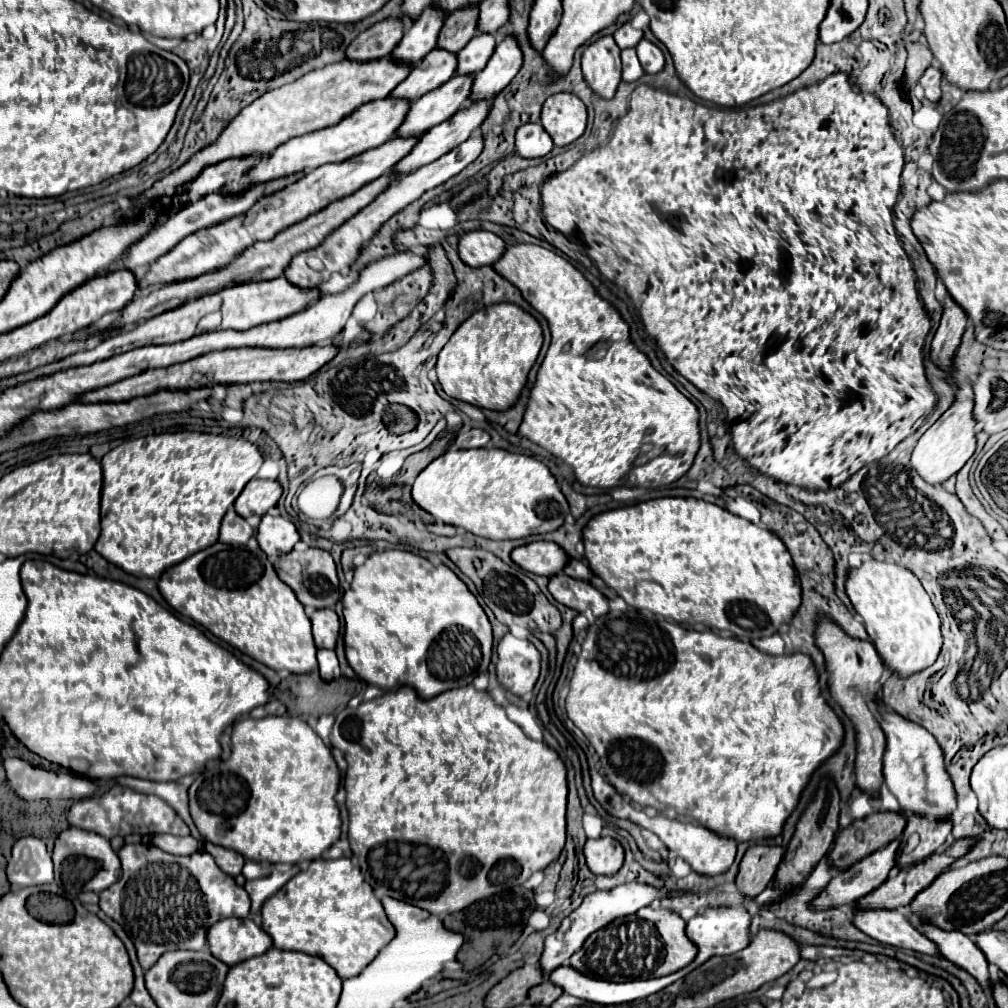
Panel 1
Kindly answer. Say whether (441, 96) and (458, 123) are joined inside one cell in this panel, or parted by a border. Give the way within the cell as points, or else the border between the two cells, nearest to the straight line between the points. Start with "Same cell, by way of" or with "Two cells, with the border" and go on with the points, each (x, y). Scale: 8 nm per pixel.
Two cells, with the border (421, 136), (432, 129), (432, 127), (442, 124), (446, 119), (452, 117), (456, 111), (465, 108), (469, 102)

